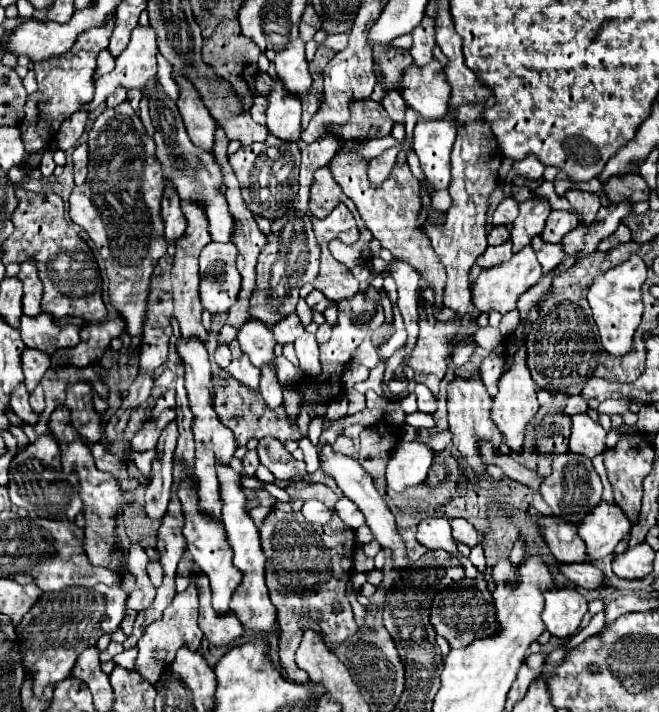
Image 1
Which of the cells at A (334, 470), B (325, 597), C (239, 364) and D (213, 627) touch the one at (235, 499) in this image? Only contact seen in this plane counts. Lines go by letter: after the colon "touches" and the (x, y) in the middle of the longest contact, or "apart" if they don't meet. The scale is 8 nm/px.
A: apart
B: touches (265, 578)
C: apart
D: touches (237, 618)

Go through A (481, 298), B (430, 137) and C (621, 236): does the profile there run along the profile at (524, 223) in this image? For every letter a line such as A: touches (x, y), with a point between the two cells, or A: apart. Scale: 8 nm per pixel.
A: touches (521, 249)
B: apart
C: apart

